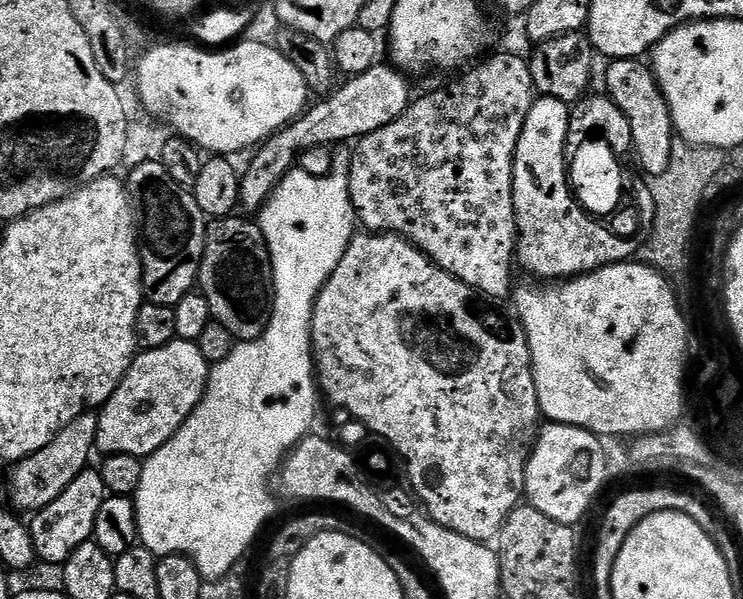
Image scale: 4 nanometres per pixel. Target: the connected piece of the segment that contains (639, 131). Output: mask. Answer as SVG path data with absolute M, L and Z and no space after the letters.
M639 59L613 60L607 66L608 73L604 80L608 83L607 95L611 97L618 109L626 116L630 124L634 153L640 159L642 167L648 171L649 177L666 174L666 166L670 166L670 154L674 143L672 115L668 109L666 98L660 92L660 85L647 63Z

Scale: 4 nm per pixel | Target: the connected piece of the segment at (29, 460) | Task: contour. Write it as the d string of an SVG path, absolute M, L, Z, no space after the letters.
M89 410L84 412L70 426L66 426L60 433L54 437L42 450L30 454L24 460L15 465L16 473L12 476L12 504L11 507L17 513L35 514L41 512L78 474L82 474L84 469L89 467L88 460L96 448L96 439L98 438L98 415L95 411Z

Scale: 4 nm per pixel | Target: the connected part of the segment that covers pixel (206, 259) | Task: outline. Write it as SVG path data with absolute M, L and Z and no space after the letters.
M233 214L209 223L198 288L210 302L213 321L224 326L233 341L243 342L258 339L266 330L274 310L276 287L272 277L272 251L259 223L251 224L238 217Z

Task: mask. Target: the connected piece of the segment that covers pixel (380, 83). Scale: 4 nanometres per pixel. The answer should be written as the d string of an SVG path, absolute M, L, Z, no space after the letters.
M377 62L361 76L345 79L344 85L341 83L331 94L317 99L320 100L317 104L315 101L291 124L281 128L259 145L254 152L256 157L249 162L248 169L243 169L240 178L239 207L252 212L248 214L259 213L264 203L272 197L273 190L279 186L280 179L297 167L306 148L337 146L336 144L342 143L343 140L355 142L374 130L382 130L382 126L390 126L394 118L407 112L410 103L409 77L401 69L385 64Z

